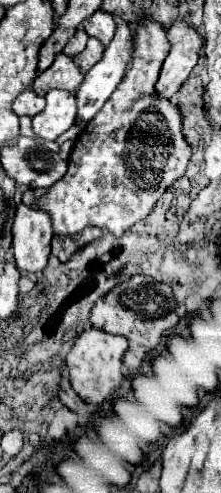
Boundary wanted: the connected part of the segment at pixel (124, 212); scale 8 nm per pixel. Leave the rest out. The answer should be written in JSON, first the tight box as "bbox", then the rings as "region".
{"bbox":[23,19,191,237],"region":[[[143,19],[137,27],[135,39],[135,57],[131,69],[125,73],[117,91],[107,99],[103,109],[89,121],[85,131],[77,137],[75,147],[69,155],[69,171],[57,181],[57,185],[49,187],[43,197],[35,197],[35,189],[27,189],[23,193],[23,203],[29,207],[39,207],[39,211],[47,211],[53,221],[55,235],[77,235],[85,227],[101,227],[103,231],[121,237],[131,231],[131,227],[151,215],[157,201],[165,195],[165,191],[185,175],[191,159],[191,145],[183,135],[183,115],[177,105],[169,99],[157,95],[155,83],[161,71],[161,63],[169,53],[167,33],[159,23]]]}

